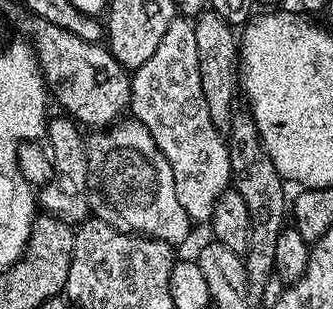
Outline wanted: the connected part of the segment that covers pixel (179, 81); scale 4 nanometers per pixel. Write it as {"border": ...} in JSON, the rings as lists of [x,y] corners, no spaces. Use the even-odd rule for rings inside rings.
{"border":[[[176,16],[169,24],[165,37],[153,56],[141,64],[131,74],[130,113],[134,121],[140,122],[149,130],[149,136],[157,144],[157,148],[169,162],[172,169],[173,184],[177,188],[177,200],[181,208],[192,220],[192,223],[210,223],[215,202],[231,186],[231,169],[229,168],[229,152],[224,135],[217,132],[213,120],[209,120],[209,107],[205,105],[205,96],[201,96],[201,68],[197,64],[197,36],[195,27],[186,17]]]}

